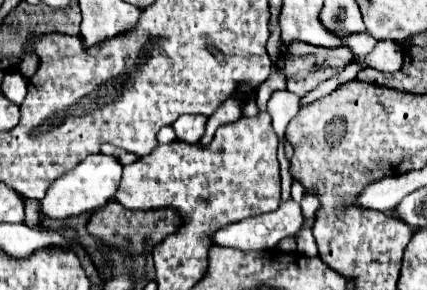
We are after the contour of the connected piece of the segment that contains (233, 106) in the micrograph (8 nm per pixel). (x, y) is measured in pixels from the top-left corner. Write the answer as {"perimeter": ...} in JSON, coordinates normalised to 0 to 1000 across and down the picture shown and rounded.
{"perimeter":[[[567,300],[562,307],[567,321],[557,321],[548,341],[534,341],[492,410],[487,410],[487,431],[482,431],[482,459],[478,459],[478,472],[468,479],[468,493],[473,500],[487,500],[492,486],[496,486],[496,472],[501,472],[501,452],[515,438],[515,431],[525,431],[525,424],[543,424],[543,417],[553,417],[553,410],[562,410],[567,403],[567,334],[571,334],[571,321],[581,314],[576,300]]]}

